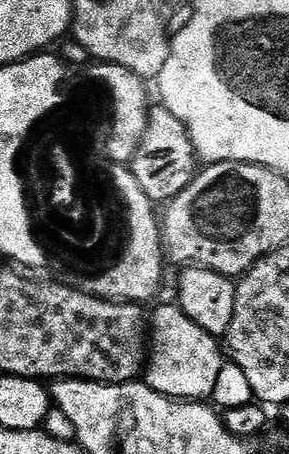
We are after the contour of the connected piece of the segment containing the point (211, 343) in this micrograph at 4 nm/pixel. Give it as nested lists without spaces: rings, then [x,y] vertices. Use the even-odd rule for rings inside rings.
[[[176,304],[161,305],[152,316],[150,314],[148,357],[143,377],[155,392],[184,401],[206,400],[219,383],[222,358],[223,351],[216,336],[201,329]]]

